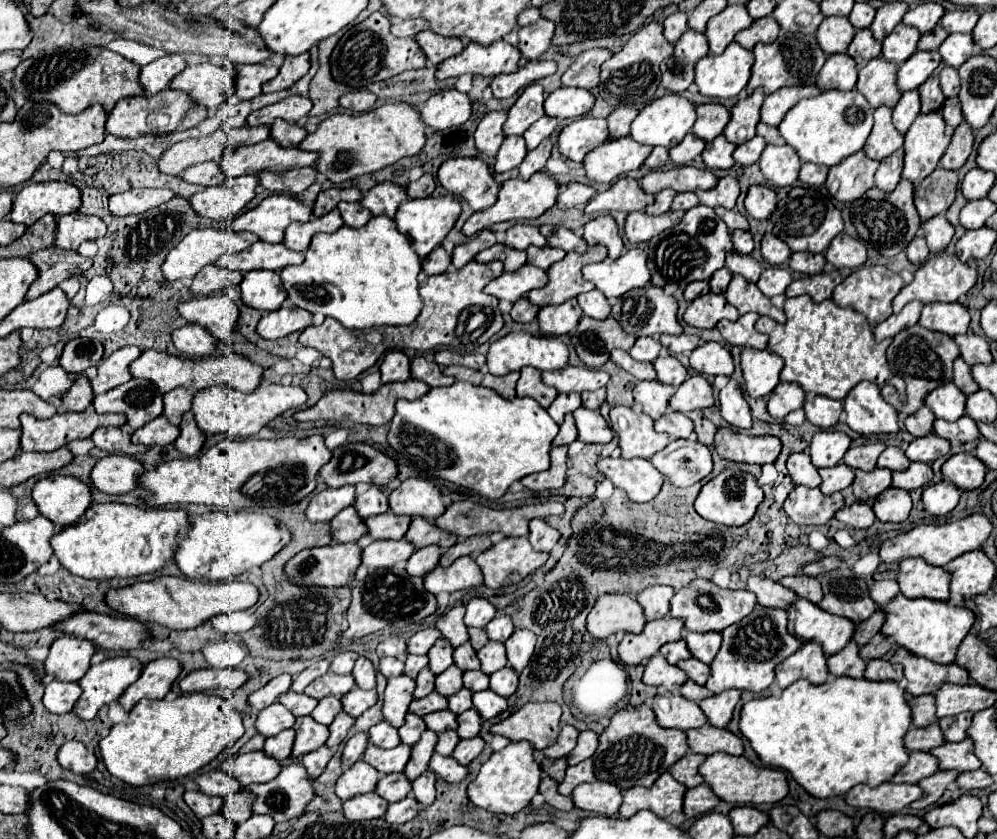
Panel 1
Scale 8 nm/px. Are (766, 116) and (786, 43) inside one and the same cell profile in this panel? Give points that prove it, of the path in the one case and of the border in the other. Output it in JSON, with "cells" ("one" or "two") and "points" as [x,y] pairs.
{"cells":"two","points":[[766,95],[773,94],[773,92],[779,91],[781,88],[784,87],[815,85]]}

